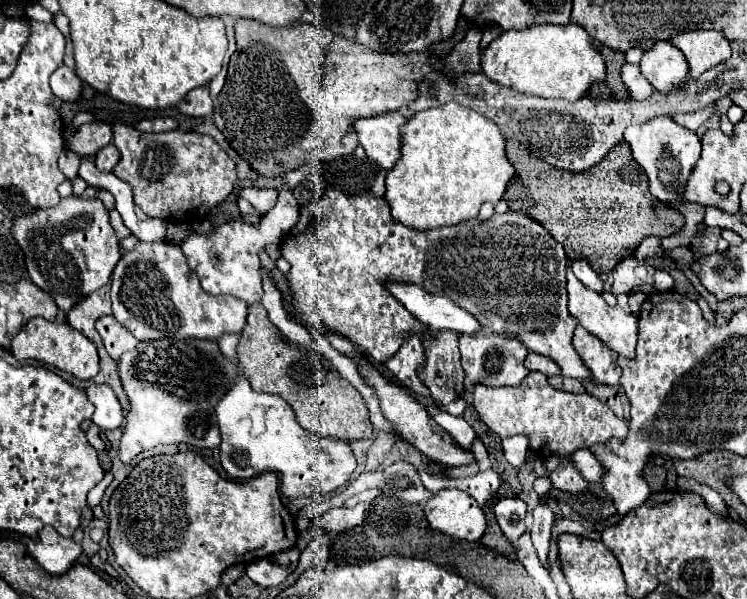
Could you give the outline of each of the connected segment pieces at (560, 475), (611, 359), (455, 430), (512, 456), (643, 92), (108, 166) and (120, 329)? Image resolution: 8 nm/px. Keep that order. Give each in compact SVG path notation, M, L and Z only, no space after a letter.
M562 464L556 472L552 472L550 480L554 488L560 488L570 494L582 494L584 488L588 486L588 482L580 476L580 472L570 464Z
M576 326L572 344L578 356L582 358L584 366L590 370L592 380L610 386L618 384L620 366L618 366L618 354L614 350L610 350L600 338L590 334L582 326Z
M434 404L426 406L426 410L432 414L432 418L434 418L458 444L470 448L472 440L476 438L476 432L466 424L464 418L456 418L456 416L452 416L452 414L448 414L448 412L436 408Z
M516 434L516 436L512 436L512 438L502 440L502 450L504 450L506 460L508 460L512 466L516 466L516 468L524 466L524 464L526 464L528 444L530 444L530 440L528 440L526 434Z
M624 64L622 66L622 82L630 90L630 94L636 98L648 98L654 90L652 84L648 84L648 80L644 80L640 66L636 66L636 64Z
M108 144L96 154L96 168L100 172L112 172L114 166L118 164L118 160L120 160L120 152L116 150L114 144Z
M100 316L96 322L96 330L104 340L108 354L118 362L120 356L128 350L134 350L138 340L112 316Z

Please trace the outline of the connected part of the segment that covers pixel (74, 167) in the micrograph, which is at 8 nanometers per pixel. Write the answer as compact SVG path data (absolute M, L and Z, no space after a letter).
M66 150L62 156L60 156L60 160L58 160L58 164L60 164L60 170L64 172L64 176L68 178L68 180L72 180L72 178L76 178L78 176L78 168L80 168L80 158L74 154L74 152L70 152L70 150Z

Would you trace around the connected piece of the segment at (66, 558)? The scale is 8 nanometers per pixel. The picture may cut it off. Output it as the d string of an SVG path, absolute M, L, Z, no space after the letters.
M44 526L42 540L28 538L26 550L48 574L64 574L82 554L80 544L70 538L62 538L52 526Z

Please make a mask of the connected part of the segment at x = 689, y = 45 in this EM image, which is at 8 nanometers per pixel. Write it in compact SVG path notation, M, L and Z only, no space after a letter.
M688 30L672 36L670 42L686 56L692 78L730 56L730 42L718 30Z

